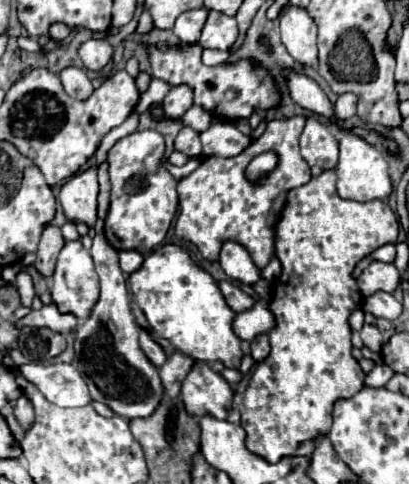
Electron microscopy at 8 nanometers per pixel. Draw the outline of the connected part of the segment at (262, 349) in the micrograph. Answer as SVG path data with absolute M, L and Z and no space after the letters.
M259 335L251 341L251 357L255 361L263 361L269 355L269 337L267 335Z

